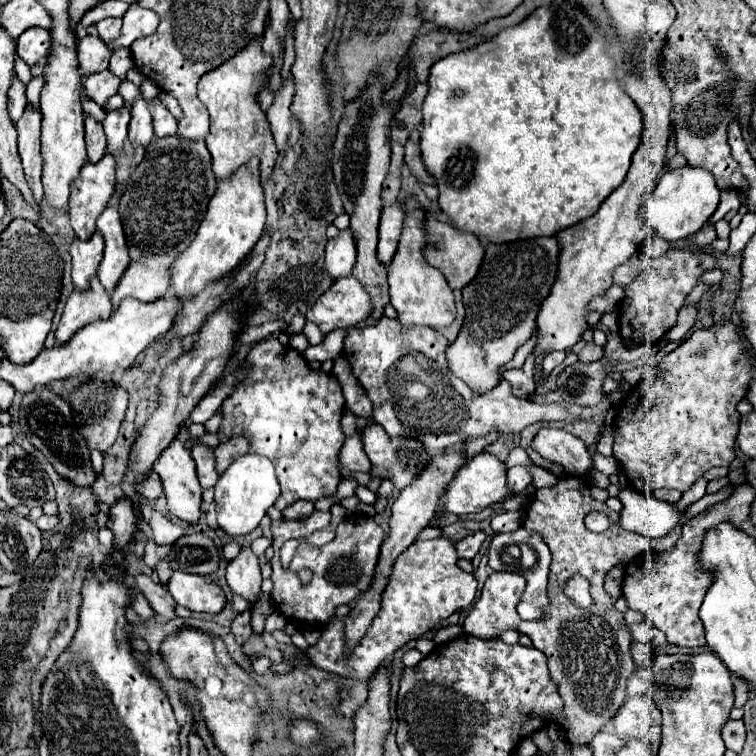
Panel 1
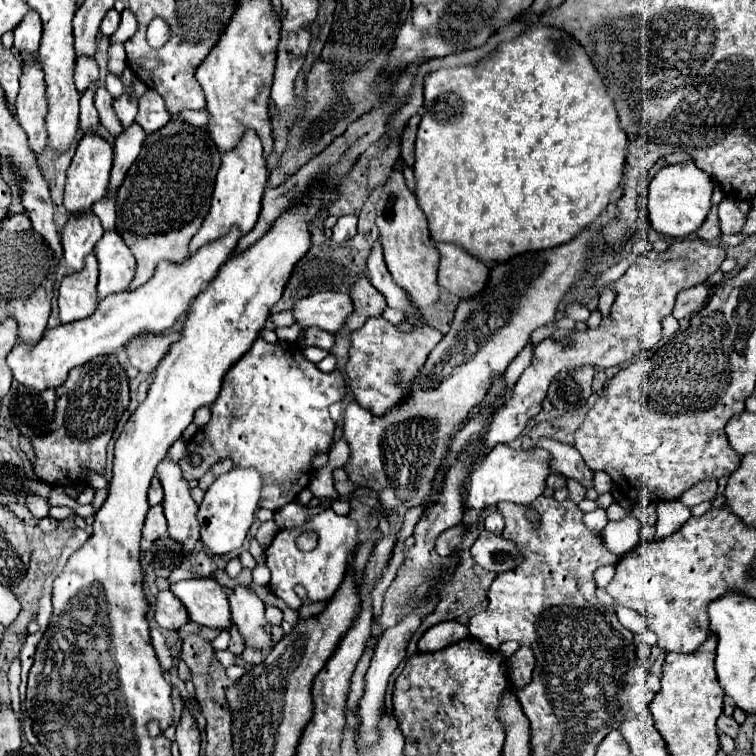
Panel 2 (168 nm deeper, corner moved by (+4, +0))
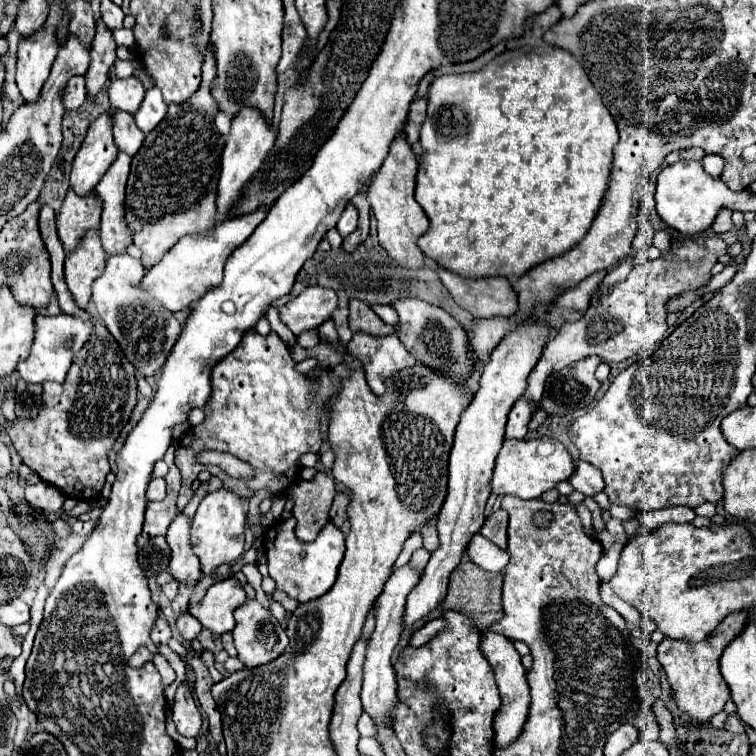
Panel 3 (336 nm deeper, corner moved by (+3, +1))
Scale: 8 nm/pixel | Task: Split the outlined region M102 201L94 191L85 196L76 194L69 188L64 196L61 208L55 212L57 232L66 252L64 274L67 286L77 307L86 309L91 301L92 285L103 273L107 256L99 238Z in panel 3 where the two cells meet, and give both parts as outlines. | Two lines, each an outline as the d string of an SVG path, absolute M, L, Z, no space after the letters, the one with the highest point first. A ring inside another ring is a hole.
M69 188L61 208L55 212L57 232L65 252L73 251L88 231L99 228L102 201L94 191L85 196Z
M99 228L88 231L73 251L66 252L65 280L77 307L86 309L91 301L93 282L103 273L106 261Z

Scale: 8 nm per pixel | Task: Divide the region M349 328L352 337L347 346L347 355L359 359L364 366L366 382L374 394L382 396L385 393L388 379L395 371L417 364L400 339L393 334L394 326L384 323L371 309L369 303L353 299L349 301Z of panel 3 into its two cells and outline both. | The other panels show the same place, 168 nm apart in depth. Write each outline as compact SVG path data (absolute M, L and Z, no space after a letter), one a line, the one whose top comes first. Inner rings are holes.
M353 299L349 301L349 328L352 334L385 336L393 334L394 326L384 323L371 309L369 303Z
M352 334L346 351L348 356L362 362L366 382L379 396L385 393L385 384L395 371L417 364L395 334Z

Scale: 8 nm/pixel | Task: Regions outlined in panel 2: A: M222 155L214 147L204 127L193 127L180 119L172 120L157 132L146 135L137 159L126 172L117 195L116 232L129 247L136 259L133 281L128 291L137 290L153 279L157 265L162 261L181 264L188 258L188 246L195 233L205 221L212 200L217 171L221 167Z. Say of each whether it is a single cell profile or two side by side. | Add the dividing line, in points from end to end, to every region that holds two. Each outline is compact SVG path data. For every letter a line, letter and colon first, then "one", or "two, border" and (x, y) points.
A: one

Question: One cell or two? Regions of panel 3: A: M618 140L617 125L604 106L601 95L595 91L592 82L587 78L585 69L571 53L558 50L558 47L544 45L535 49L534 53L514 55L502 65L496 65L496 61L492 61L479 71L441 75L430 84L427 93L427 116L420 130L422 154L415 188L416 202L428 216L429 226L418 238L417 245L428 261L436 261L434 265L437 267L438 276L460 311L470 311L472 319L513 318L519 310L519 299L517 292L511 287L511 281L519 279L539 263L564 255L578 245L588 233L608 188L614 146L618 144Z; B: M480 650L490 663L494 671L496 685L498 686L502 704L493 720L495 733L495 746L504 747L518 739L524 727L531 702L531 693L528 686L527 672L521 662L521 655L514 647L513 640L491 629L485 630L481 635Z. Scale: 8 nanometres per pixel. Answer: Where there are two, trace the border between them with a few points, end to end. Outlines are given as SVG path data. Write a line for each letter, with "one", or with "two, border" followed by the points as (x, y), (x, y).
A: two, border (437, 267), (441, 266), (465, 278), (505, 276), (510, 281)
B: one

